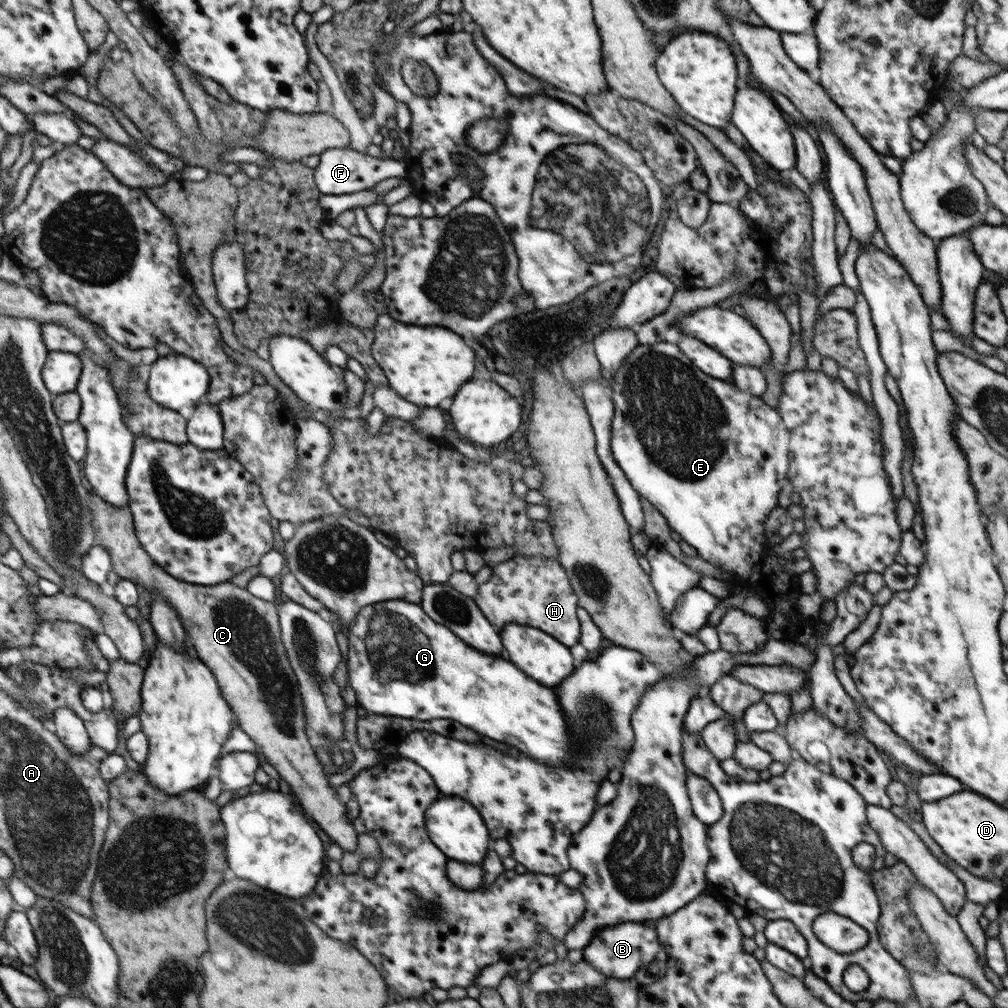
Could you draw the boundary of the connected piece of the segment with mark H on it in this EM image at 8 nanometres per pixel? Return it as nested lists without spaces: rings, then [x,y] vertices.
[[[514,555],[510,560],[491,567],[489,579],[477,588],[473,602],[498,631],[507,624],[526,624],[553,636],[569,649],[581,637],[577,617],[577,596],[561,563],[542,555]]]

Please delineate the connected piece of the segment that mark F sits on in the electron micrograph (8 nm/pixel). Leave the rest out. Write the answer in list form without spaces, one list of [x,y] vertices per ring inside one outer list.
[[[349,146],[344,148],[330,148],[319,154],[320,161],[315,170],[315,183],[322,195],[354,194],[361,190],[371,189],[386,178],[406,178],[407,168],[403,160],[394,158],[379,159],[352,150]]]

